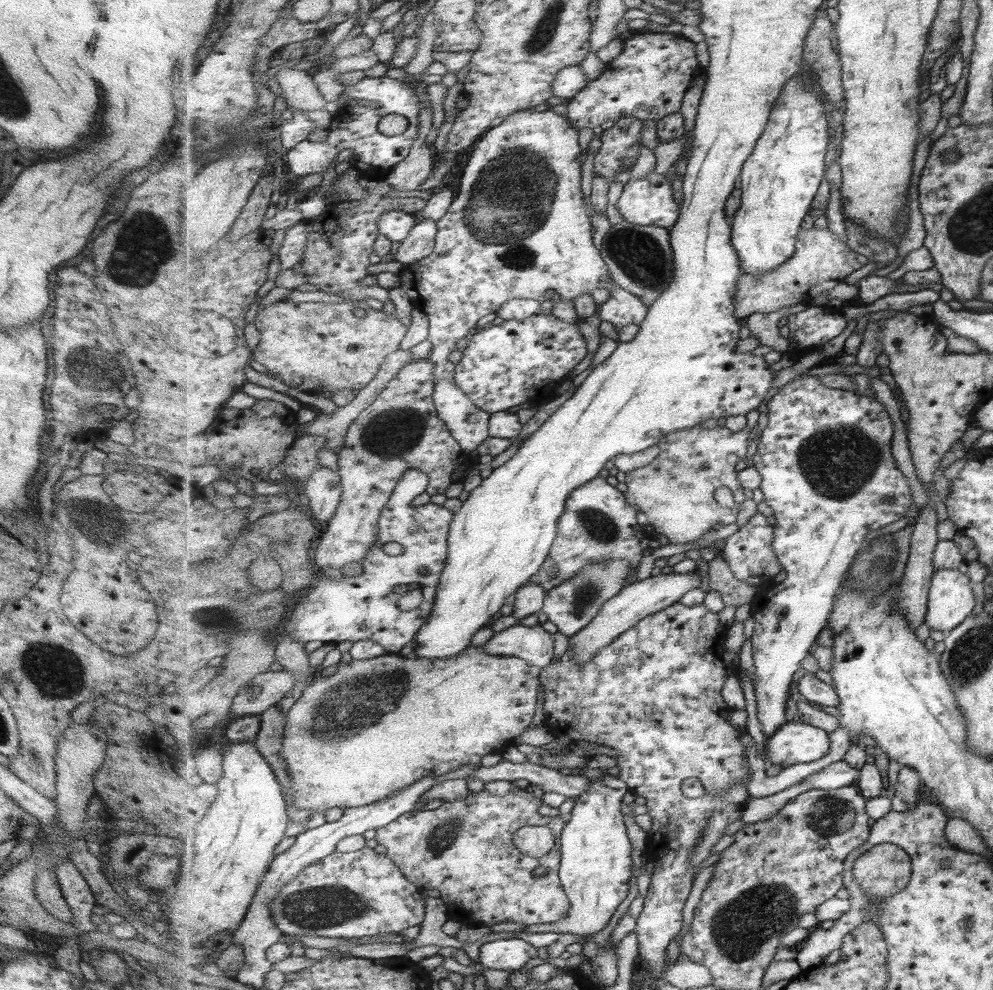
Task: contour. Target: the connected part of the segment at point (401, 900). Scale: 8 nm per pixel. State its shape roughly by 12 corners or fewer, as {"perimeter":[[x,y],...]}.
{"perimeter":[[339,852],[271,901],[291,936],[388,935],[425,920],[386,853]]}

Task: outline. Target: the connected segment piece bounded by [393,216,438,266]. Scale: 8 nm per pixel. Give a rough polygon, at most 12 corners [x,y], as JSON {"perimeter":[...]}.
{"perimeter":[[419,216],[393,259],[404,266],[433,254],[438,224]]}

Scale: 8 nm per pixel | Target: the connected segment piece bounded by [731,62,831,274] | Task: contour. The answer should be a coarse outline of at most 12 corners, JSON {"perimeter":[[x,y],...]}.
{"perimeter":[[803,62],[740,176],[747,274],[795,254],[830,146]]}

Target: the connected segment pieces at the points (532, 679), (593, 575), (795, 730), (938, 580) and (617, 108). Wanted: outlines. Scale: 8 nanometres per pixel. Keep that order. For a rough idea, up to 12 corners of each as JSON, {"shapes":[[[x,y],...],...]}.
{"shapes":[[[345,657],[287,714],[297,808],[503,752],[542,668]],[[630,562],[586,566],[541,611],[575,636],[623,590]],[[799,720],[766,740],[770,762],[818,761],[829,732]],[[936,569],[926,623],[954,631],[977,606],[971,580]],[[634,32],[567,103],[576,129],[681,110],[704,73],[679,32]]]}

